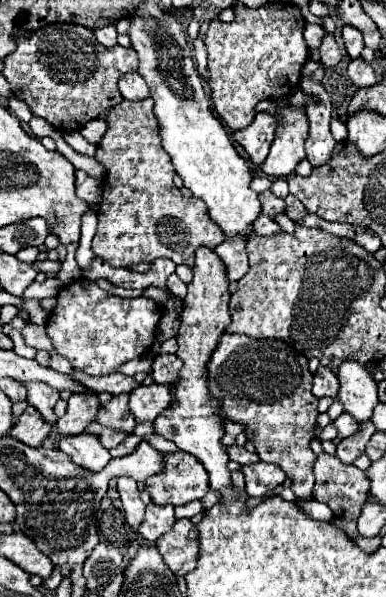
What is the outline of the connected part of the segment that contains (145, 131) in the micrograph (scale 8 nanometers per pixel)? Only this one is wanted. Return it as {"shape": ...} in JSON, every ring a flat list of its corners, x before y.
{"shape":[[152,98,144,100,122,100,118,106,110,108,104,116,108,128,98,144,96,160,106,168,104,196,98,210,98,228,92,240,92,252,116,268,126,268,138,262,152,262,156,258,170,258,174,264,186,264,194,268,194,252,200,246,214,250,226,240,224,232,206,214,206,204,198,198,184,198,178,188,174,188,174,166,170,156,160,144,158,124,152,112]]}

